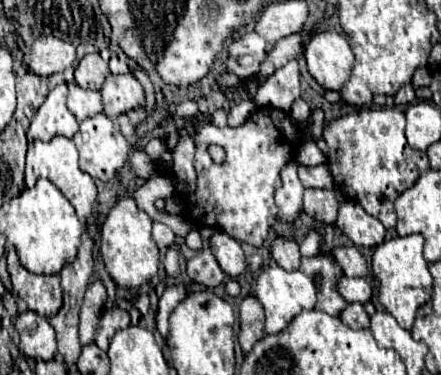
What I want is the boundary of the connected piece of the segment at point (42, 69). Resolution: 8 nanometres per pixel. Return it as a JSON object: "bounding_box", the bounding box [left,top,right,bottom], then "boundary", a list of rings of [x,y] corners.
{"bounding_box":[29,35,75,77],"boundary":[[[41,35],[31,47],[29,69],[35,75],[49,77],[53,73],[65,71],[75,61],[75,47],[67,41],[55,39],[53,35]]]}

